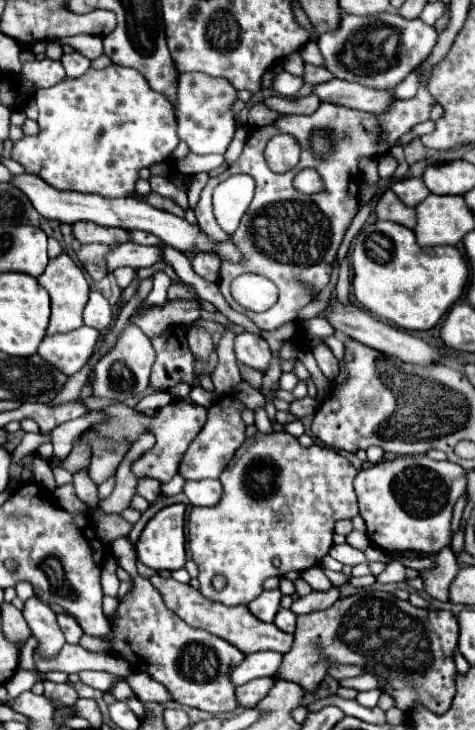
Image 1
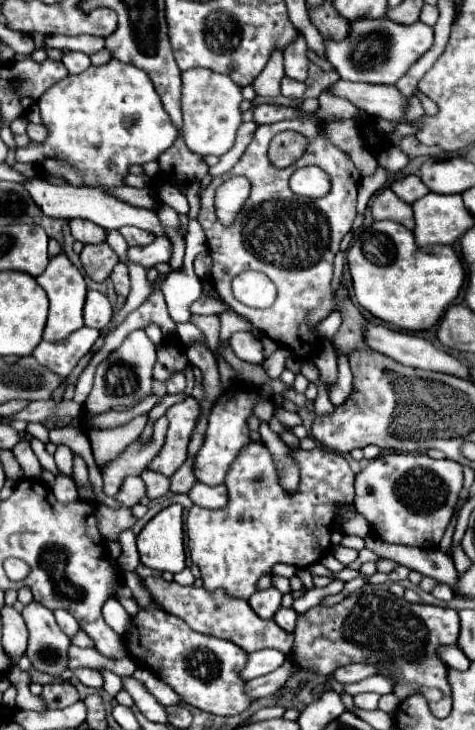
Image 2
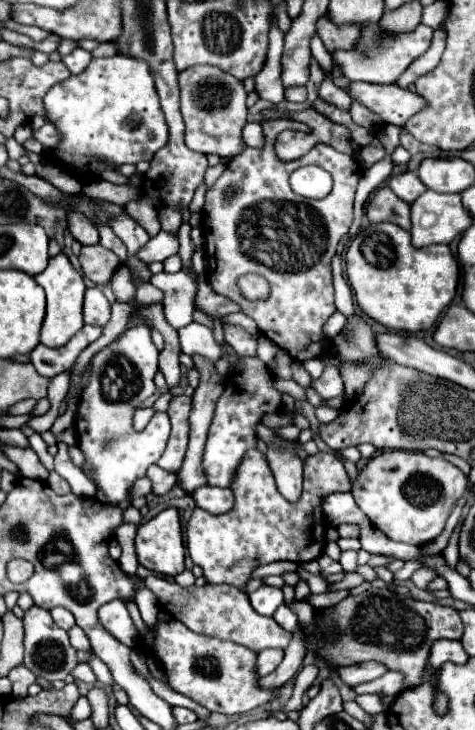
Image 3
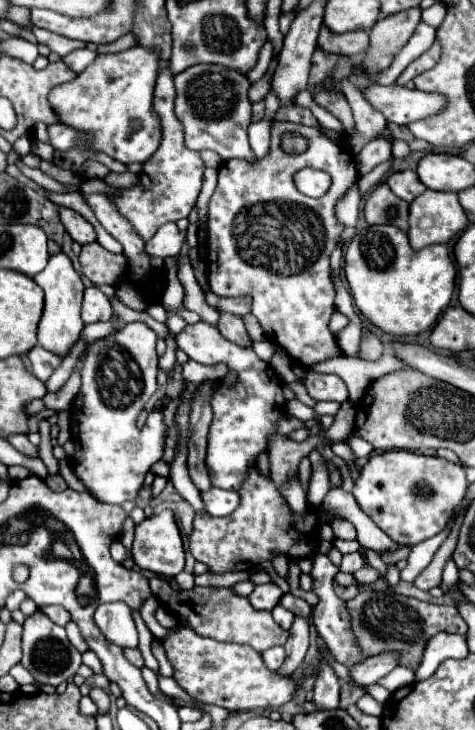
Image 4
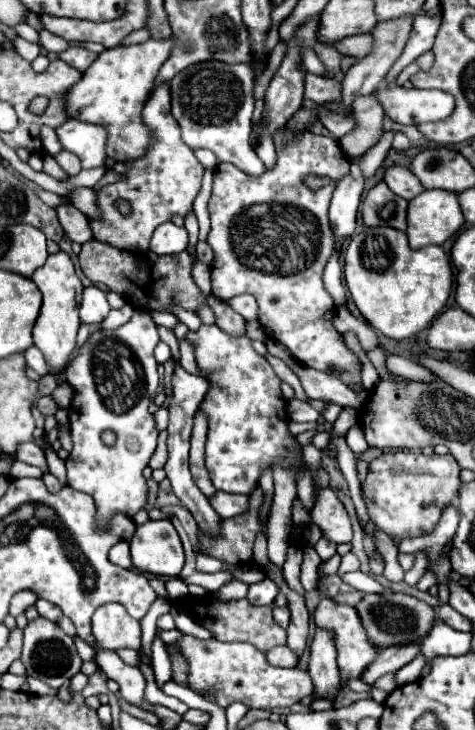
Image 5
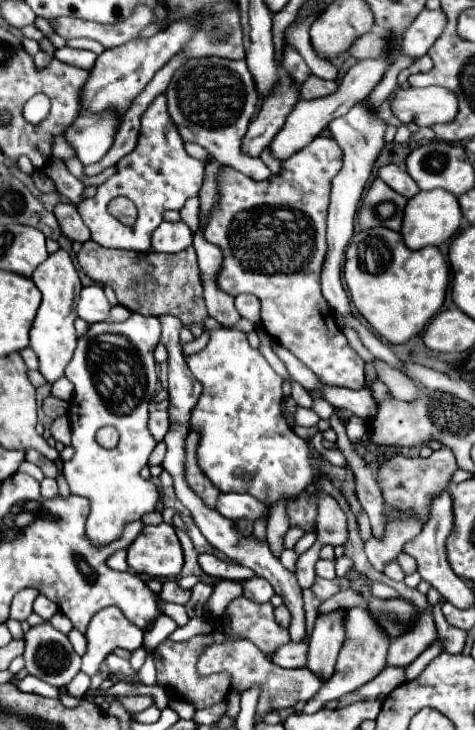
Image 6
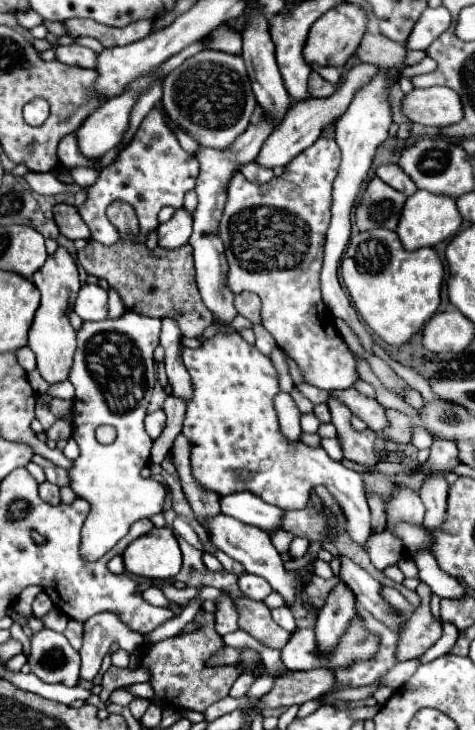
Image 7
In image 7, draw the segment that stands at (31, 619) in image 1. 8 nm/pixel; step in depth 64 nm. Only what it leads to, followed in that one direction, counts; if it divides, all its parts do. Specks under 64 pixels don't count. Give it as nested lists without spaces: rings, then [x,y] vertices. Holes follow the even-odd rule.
[[[42,628],[30,638],[30,670],[44,682],[76,686],[80,678],[80,654],[64,634]]]

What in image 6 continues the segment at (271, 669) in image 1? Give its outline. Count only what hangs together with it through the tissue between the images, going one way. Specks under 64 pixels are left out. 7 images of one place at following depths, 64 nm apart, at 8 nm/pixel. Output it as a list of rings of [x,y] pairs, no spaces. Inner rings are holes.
[[[308,640],[302,642],[290,642],[280,646],[272,654],[272,662],[280,664],[282,668],[304,668],[308,656]]]

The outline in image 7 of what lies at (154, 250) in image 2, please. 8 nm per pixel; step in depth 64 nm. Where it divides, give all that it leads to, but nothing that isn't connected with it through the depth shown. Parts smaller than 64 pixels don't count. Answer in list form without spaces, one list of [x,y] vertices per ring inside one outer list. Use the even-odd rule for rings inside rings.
[[[180,208],[180,210],[176,210],[176,214],[170,222],[164,222],[158,226],[156,234],[158,234],[160,248],[166,248],[166,250],[180,248],[180,246],[188,244],[188,240],[190,240],[192,216],[184,208]]]

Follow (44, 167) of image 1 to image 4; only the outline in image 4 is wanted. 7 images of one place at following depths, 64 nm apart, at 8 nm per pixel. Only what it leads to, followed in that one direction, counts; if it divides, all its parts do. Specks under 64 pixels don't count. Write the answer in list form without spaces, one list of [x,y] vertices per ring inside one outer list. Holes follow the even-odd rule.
[[[134,46],[118,54],[100,54],[74,80],[70,80],[68,84],[56,86],[48,94],[48,102],[58,116],[58,122],[76,128],[82,134],[86,148],[92,148],[96,152],[106,152],[110,158],[120,160],[124,164],[144,162],[158,150],[162,140],[160,118],[156,118],[154,104],[152,104],[156,74],[158,74],[158,54],[152,50]]]

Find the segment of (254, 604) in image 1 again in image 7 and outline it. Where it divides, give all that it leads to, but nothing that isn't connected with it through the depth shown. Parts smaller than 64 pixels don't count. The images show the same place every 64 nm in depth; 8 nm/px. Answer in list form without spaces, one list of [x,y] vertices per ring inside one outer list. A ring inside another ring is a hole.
[[[242,574],[238,578],[238,586],[242,594],[252,600],[264,600],[272,592],[272,586],[264,578],[254,576],[254,574]]]

